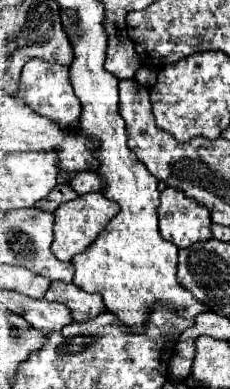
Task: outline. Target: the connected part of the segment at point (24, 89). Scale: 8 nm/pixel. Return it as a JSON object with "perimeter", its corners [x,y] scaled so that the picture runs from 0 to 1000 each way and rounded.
{"perimeter":[[[130,152],[96,177],[87,203],[87,234],[70,249],[104,254],[113,270],[130,270],[157,290],[217,301],[226,311],[252,311],[278,326],[322,326],[348,301],[348,260],[313,234],[304,203],[296,203],[296,172],[252,162],[200,162],[174,152]]]}

